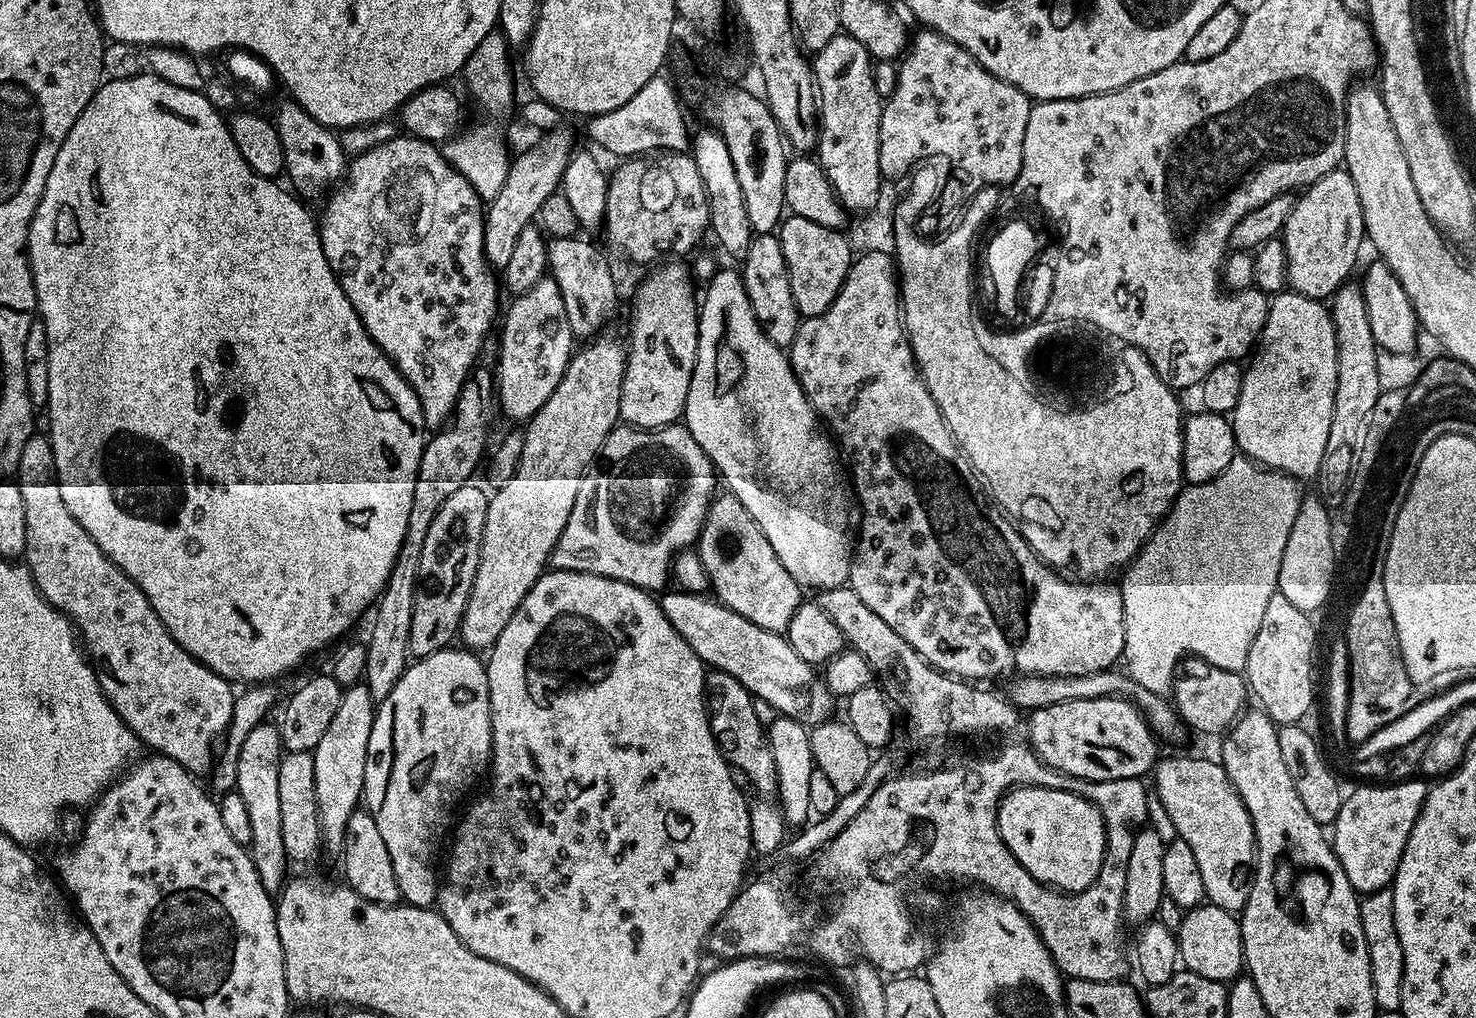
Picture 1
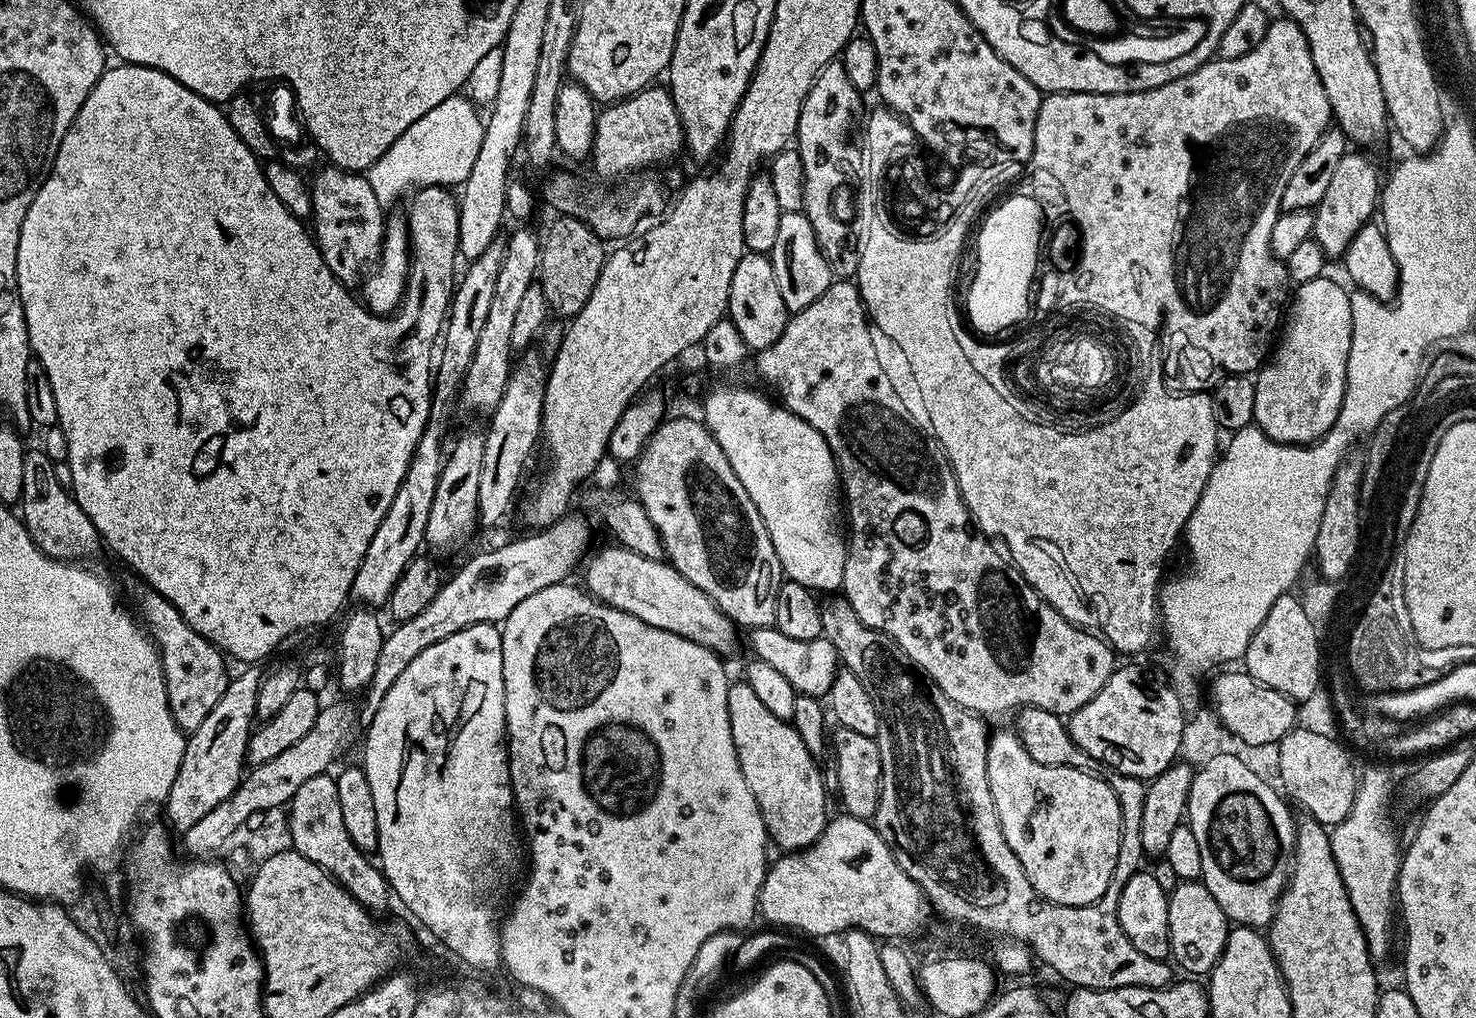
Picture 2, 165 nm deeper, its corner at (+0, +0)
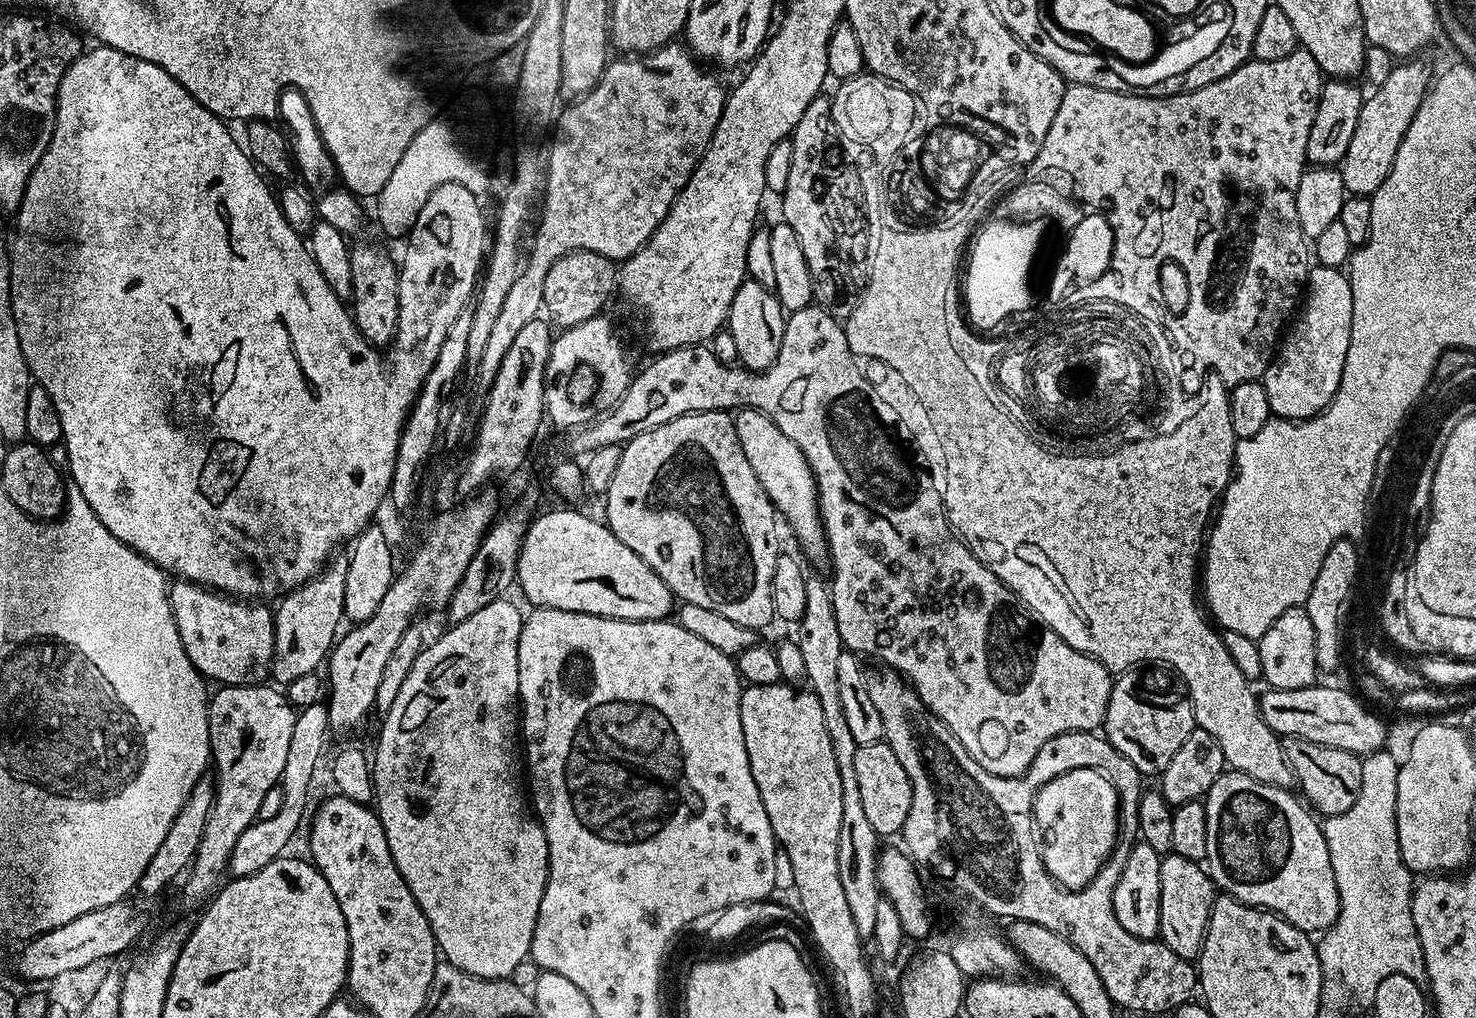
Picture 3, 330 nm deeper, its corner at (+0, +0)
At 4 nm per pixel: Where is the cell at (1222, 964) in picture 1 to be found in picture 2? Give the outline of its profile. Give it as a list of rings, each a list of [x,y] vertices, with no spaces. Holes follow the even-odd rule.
[[[1200,880],[1180,882],[1174,891],[1168,893],[1168,913],[1171,959],[1188,971],[1185,973],[1196,978],[1207,977],[1220,955],[1224,953],[1230,931],[1228,915],[1222,910],[1222,906],[1218,906],[1218,902],[1214,902],[1214,894],[1210,894],[1208,887]]]

